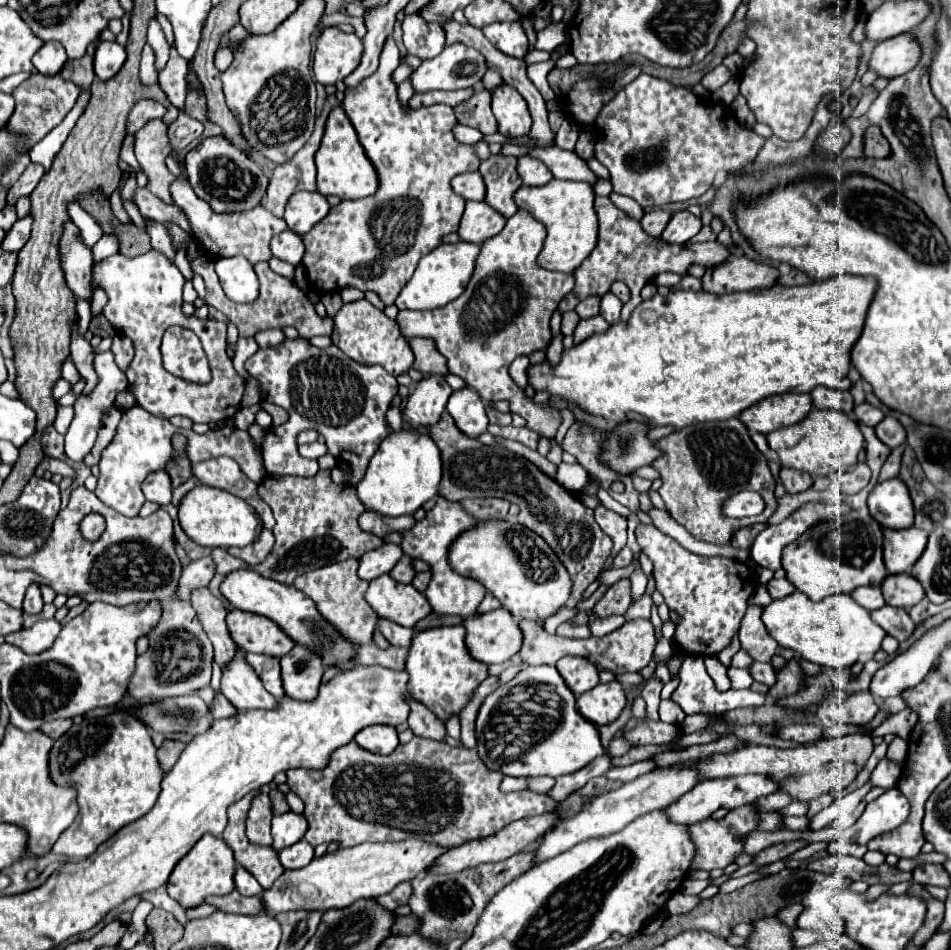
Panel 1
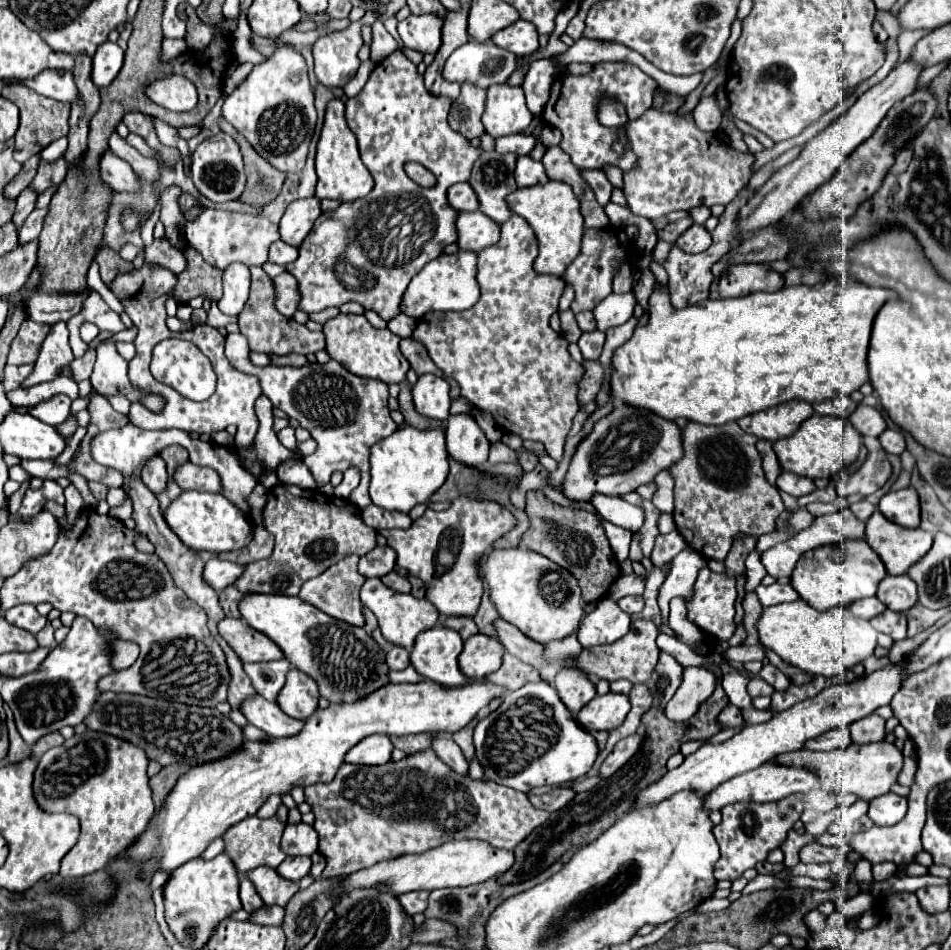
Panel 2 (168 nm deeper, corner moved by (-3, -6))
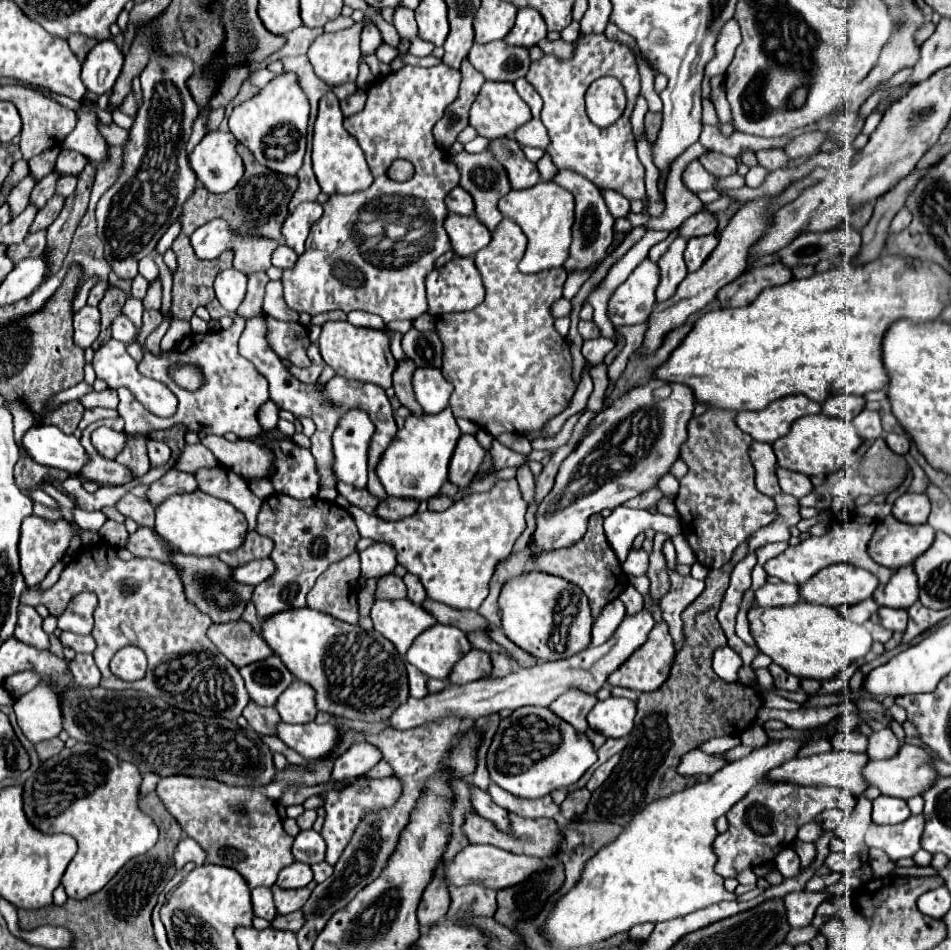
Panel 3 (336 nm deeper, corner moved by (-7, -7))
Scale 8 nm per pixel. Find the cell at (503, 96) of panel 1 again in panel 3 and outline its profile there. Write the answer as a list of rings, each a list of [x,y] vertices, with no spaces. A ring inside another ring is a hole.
[[[487,82],[471,106],[469,124],[485,138],[503,138],[531,120],[531,110],[511,82]]]

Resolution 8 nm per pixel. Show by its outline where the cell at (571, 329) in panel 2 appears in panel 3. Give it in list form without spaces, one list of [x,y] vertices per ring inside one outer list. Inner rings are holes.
[[[565,298],[557,300],[557,302],[553,304],[553,308],[551,308],[551,314],[553,314],[553,318],[569,316],[569,314],[571,314],[571,302],[569,302],[569,300],[565,300]]]

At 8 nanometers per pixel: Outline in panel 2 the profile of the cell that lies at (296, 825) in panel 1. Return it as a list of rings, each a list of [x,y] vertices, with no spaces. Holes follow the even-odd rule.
[[[307,823],[287,825],[281,839],[281,849],[287,855],[313,855],[317,851],[317,831]]]

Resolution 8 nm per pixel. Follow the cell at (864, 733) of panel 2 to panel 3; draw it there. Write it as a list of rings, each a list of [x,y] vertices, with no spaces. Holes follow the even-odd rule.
[[[887,726],[883,730],[875,730],[871,736],[869,736],[869,746],[867,746],[867,756],[871,760],[883,760],[883,758],[889,758],[893,754],[897,754],[897,748],[899,748],[899,740],[895,738],[893,730]]]

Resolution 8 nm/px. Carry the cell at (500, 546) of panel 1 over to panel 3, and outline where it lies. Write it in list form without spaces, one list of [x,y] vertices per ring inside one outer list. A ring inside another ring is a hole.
[[[531,570],[507,580],[499,594],[499,608],[507,638],[541,662],[569,658],[589,646],[593,616],[587,596],[559,576]]]

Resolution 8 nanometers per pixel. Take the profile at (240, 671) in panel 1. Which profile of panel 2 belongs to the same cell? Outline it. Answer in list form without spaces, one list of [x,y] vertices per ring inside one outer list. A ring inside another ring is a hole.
[[[261,695],[247,699],[241,705],[241,711],[249,719],[251,725],[259,727],[269,737],[275,737],[275,739],[297,735],[301,731],[301,727],[305,725],[303,721],[285,715],[277,703],[269,703],[269,701],[261,699]]]

